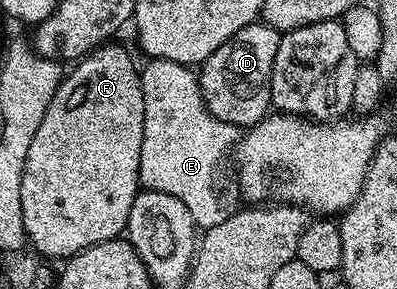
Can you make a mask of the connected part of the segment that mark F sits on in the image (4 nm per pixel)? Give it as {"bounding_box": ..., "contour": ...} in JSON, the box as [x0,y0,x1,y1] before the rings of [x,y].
{"bounding_box":[20,42,144,258],"contour":[[[107,42],[101,48],[94,49],[89,56],[77,61],[74,68],[65,73],[61,84],[56,89],[39,130],[32,138],[32,144],[28,149],[27,161],[24,162],[23,178],[20,180],[20,214],[23,218],[23,226],[26,231],[26,239],[29,247],[34,247],[39,252],[39,257],[62,256],[69,258],[86,248],[96,246],[100,242],[119,239],[126,231],[126,223],[132,210],[132,202],[140,191],[138,171],[140,170],[140,142],[144,138],[144,94],[142,93],[142,77],[139,69],[134,68],[134,60],[121,48],[118,42]]]}

